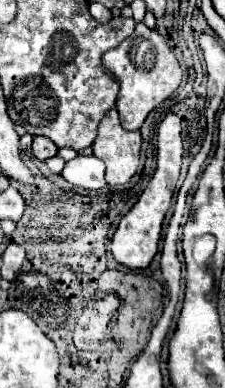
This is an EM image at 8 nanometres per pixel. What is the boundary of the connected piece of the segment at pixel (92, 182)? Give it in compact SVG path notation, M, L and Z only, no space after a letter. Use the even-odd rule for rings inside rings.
M78 154L74 160L66 162L62 170L62 178L74 186L80 186L86 190L98 190L106 186L104 168L106 168L104 162L94 154L92 156Z

